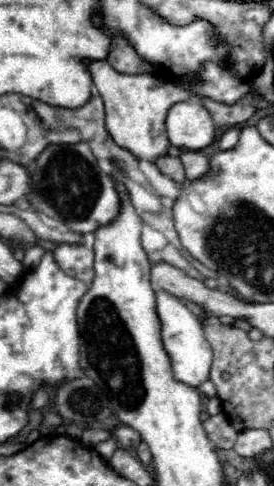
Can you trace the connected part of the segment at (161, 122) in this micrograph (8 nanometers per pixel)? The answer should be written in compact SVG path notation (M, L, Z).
M107 60L87 62L89 72L93 76L93 84L105 102L107 116L107 132L115 140L117 146L129 150L137 160L155 162L165 156L169 150L169 140L165 132L165 118L173 104L195 98L193 92L179 88L171 80L165 80L157 74L121 74L113 70Z

